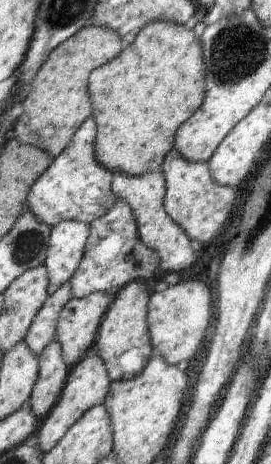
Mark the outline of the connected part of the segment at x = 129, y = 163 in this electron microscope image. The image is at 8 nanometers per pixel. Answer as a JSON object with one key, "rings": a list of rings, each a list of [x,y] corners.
{"rings":[[[152,22],[132,38],[129,45],[134,45],[134,49],[127,47],[118,59],[91,73],[89,89],[99,131],[95,156],[115,174],[139,176],[163,171],[165,157],[175,149],[176,134],[199,111],[206,99],[207,69],[201,37],[197,37],[192,29],[186,29],[184,24]]]}

